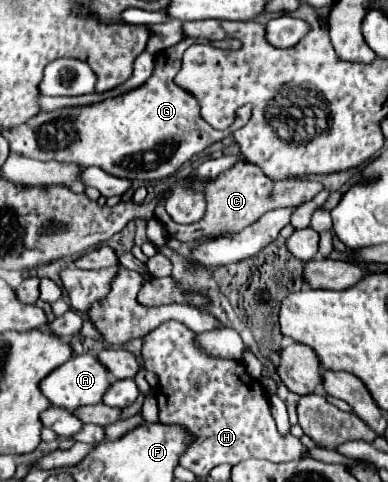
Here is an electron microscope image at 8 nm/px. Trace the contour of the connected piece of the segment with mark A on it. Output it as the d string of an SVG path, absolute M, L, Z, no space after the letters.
M82 354L82 356L72 356L70 362L64 362L62 366L58 366L40 384L42 384L44 396L54 406L60 406L60 408L66 408L66 410L72 412L72 410L76 410L80 406L88 406L88 404L102 402L102 396L110 388L112 380L110 380L110 372L98 362L96 356Z

